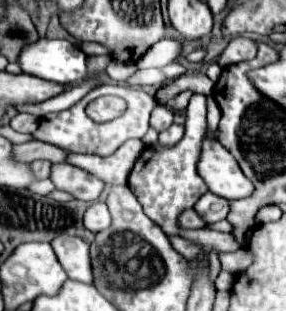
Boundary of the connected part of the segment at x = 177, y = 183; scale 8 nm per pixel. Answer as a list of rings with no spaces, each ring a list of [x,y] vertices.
[[[195,93],[189,99],[185,115],[187,115],[187,127],[185,127],[183,139],[171,147],[159,141],[147,147],[143,155],[135,161],[135,167],[129,175],[129,187],[139,199],[139,203],[143,205],[143,211],[147,213],[147,217],[153,219],[167,235],[179,235],[199,245],[205,251],[237,251],[241,243],[237,243],[233,233],[221,233],[221,231],[213,231],[207,227],[185,229],[179,225],[179,215],[185,209],[191,209],[197,203],[197,199],[209,191],[201,175],[197,175],[197,159],[201,157],[201,145],[203,145],[205,131],[207,131],[207,95]]]

